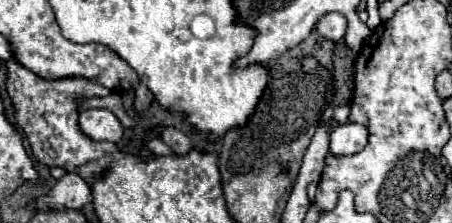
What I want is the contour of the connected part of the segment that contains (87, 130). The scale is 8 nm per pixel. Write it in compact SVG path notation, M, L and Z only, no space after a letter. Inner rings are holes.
M82 110L78 114L78 126L92 140L106 140L118 144L124 138L124 128L110 110Z

